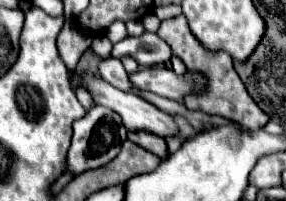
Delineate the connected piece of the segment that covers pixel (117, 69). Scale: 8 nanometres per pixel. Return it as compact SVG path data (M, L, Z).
M103 59L101 63L99 63L99 75L107 81L107 83L111 83L113 87L119 87L119 89L125 89L125 91L135 91L131 85L129 85L129 81L125 81L125 69L123 69L123 63L119 61L119 59Z

